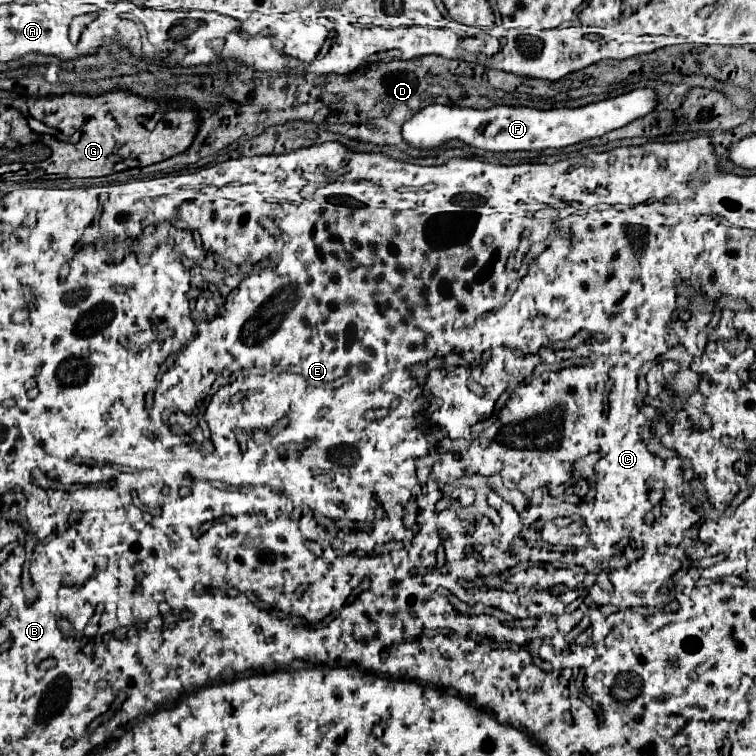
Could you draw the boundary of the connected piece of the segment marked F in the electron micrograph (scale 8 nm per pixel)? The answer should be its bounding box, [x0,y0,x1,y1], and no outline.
[403,88,659,152]

